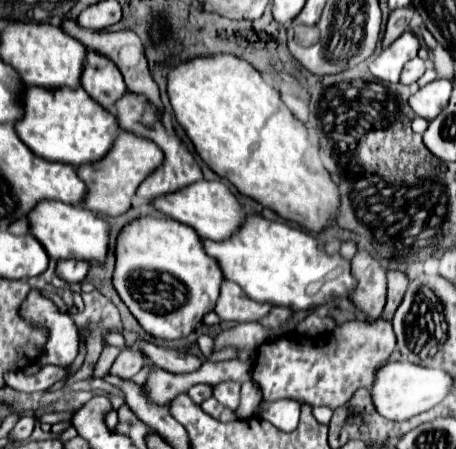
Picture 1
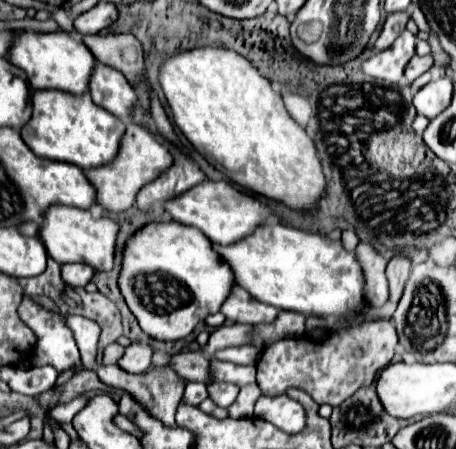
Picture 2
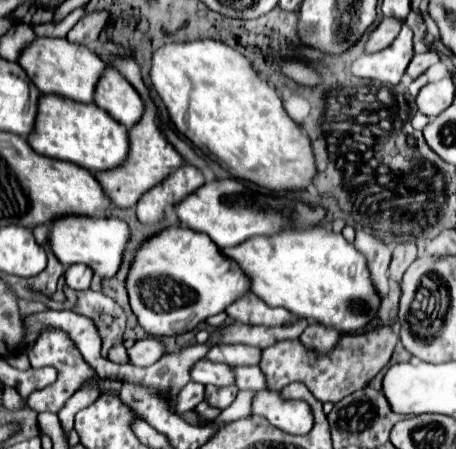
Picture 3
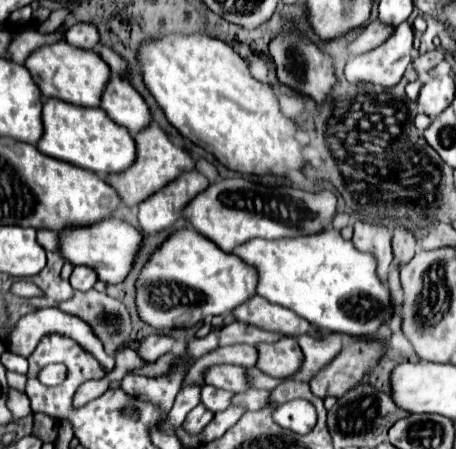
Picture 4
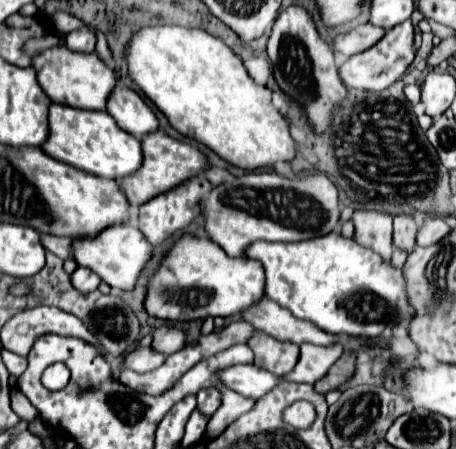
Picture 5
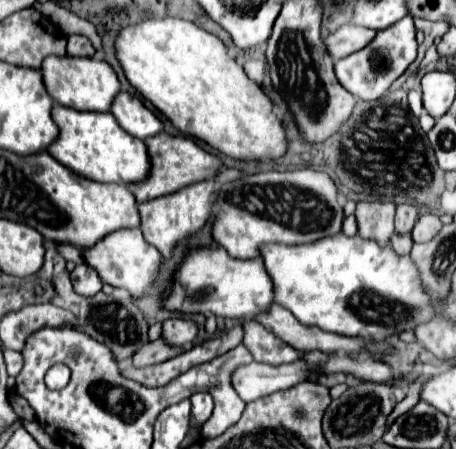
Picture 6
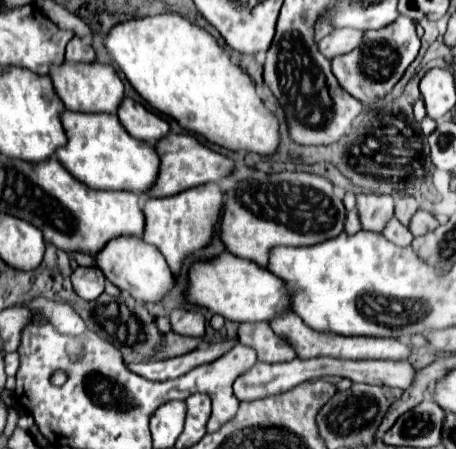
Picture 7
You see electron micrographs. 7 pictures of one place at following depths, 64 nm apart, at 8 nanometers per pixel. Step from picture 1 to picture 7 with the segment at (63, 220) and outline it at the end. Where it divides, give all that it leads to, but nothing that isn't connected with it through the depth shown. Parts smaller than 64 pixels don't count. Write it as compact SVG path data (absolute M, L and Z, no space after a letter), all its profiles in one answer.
M116 236L104 246L104 252L96 252L96 266L108 276L108 282L132 294L132 298L140 304L158 302L172 288L174 278L164 260L164 256L150 244L146 244L140 236Z

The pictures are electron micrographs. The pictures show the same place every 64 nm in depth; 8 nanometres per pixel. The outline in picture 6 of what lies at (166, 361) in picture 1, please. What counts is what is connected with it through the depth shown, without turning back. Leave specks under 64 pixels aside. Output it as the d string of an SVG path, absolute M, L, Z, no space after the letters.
M302 360L284 364L280 368L252 362L236 368L236 372L232 374L232 386L244 402L252 402L272 392L290 388L292 384L298 384L302 380L306 380L306 366Z

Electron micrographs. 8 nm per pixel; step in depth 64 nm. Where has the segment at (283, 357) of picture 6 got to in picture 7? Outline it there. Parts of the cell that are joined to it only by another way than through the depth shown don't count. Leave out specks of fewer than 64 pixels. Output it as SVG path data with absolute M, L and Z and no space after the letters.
M244 322L238 328L238 342L256 350L260 362L288 362L296 358L292 346L284 344L266 322Z

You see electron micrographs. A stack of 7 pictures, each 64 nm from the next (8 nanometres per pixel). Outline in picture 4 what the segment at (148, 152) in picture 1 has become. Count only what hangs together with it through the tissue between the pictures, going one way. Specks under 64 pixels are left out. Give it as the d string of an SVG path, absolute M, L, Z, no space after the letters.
M152 120L152 124L148 124L148 128L140 130L134 136L134 140L136 140L136 164L132 168L128 168L128 172L120 172L120 176L104 176L104 180L108 180L112 184L112 188L116 188L116 192L120 192L120 200L128 208L138 206L142 200L152 196L152 192L164 188L164 184L172 182L182 172L194 170L192 156L186 150L182 150L180 146L172 144L168 140L168 136L164 134L164 130L154 120Z

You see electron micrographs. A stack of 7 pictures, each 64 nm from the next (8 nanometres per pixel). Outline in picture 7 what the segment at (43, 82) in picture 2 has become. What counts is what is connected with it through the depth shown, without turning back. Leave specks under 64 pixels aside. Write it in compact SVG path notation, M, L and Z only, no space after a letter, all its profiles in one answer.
M64 62L64 64L60 64L60 68L56 68L52 64L52 72L48 72L48 76L52 80L52 86L56 88L56 94L64 102L66 110L116 112L116 108L120 106L120 100L124 98L124 84L110 64L100 64L100 62L68 64L68 62Z

